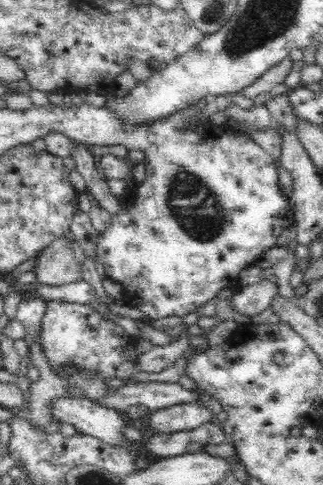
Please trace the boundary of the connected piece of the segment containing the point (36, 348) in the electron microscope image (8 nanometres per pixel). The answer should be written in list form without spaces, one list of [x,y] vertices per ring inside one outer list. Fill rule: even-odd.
[[[40,333],[36,334],[30,344],[32,364],[39,371],[39,378],[29,384],[29,408],[30,419],[33,425],[47,427],[53,420],[53,402],[59,398],[70,396],[66,381],[54,371],[51,363],[47,360],[45,349],[39,339]]]

